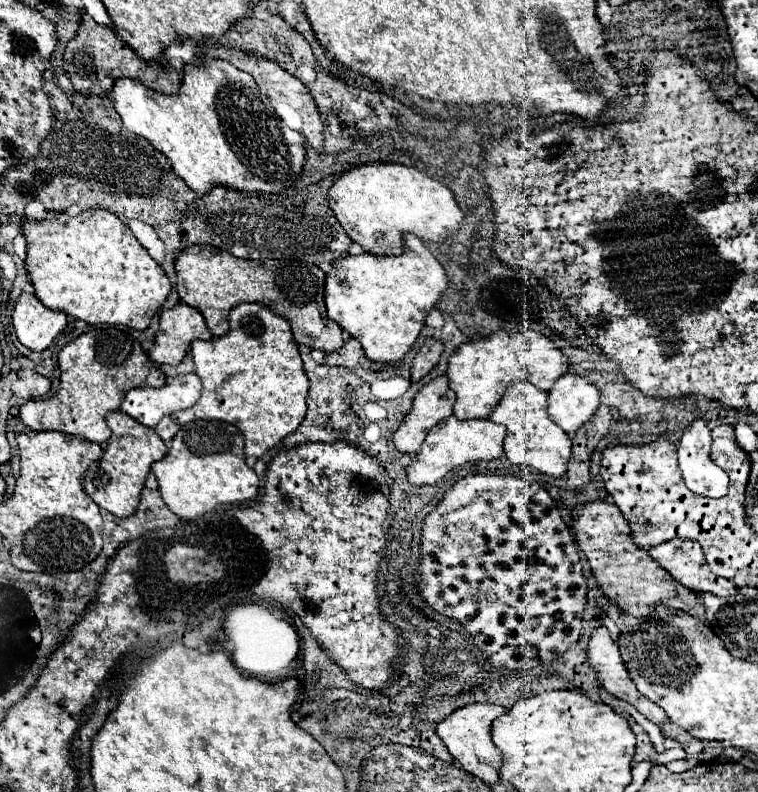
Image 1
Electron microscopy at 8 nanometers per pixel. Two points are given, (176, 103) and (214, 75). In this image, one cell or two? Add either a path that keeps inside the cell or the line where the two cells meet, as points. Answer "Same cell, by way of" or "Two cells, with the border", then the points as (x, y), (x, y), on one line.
Same cell, by way of (185, 111)

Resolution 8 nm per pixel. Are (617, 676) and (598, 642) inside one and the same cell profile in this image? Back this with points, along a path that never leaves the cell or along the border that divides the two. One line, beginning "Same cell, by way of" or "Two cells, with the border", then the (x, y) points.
Same cell, by way of (611, 658)

